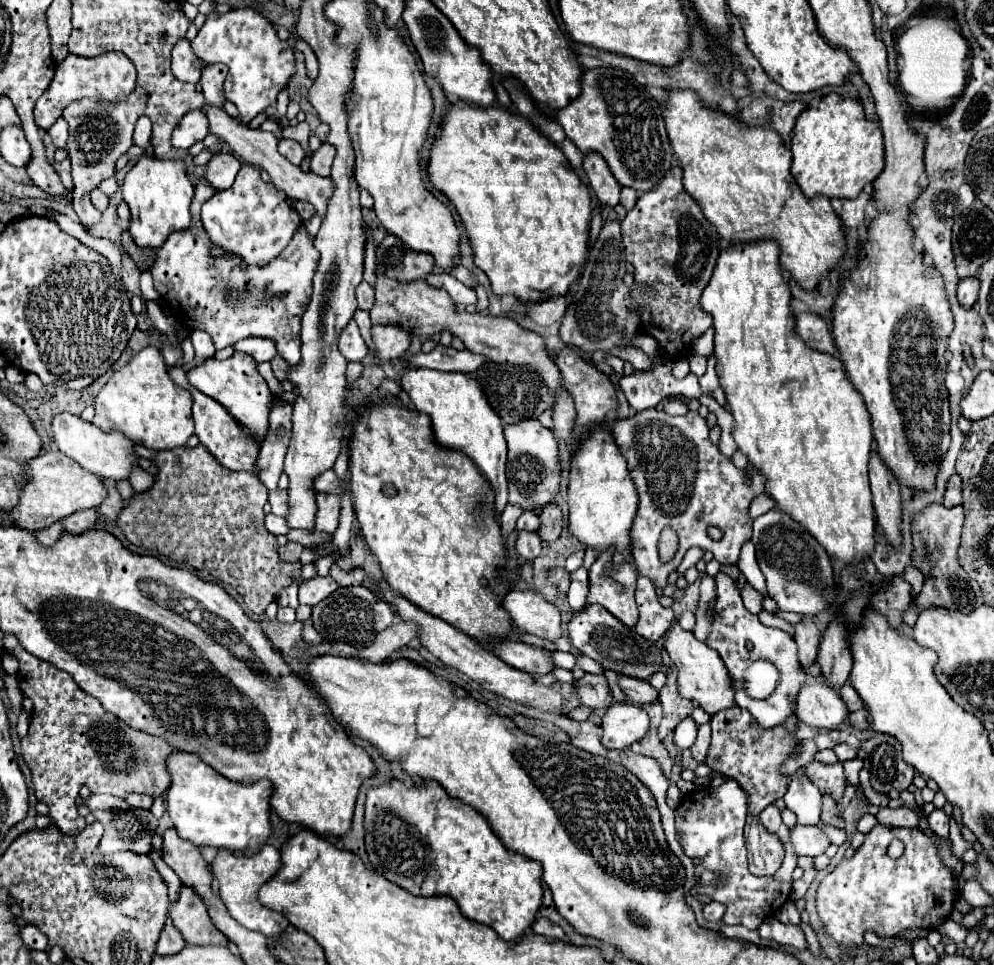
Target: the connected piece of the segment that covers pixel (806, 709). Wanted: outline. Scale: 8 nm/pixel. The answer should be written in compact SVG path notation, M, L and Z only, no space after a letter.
M808 677L796 699L796 717L802 723L830 731L840 729L848 715L850 711L836 689Z

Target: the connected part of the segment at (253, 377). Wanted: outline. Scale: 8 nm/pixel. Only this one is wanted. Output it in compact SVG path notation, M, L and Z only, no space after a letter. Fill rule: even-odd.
M236 351L232 357L228 357L224 361L210 357L210 359L202 361L200 365L196 365L194 369L190 369L186 375L188 375L188 381L192 385L196 385L198 391L206 393L208 397L216 399L222 407L232 411L232 417L242 421L244 429L254 433L258 439L264 439L264 433L268 427L268 405L272 401L272 393L270 393L266 381L260 377L260 373L256 369L256 361L250 355Z

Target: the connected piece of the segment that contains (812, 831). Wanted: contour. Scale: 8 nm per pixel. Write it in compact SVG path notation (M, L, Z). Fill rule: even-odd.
M796 825L790 829L790 845L798 855L816 857L822 855L824 849L830 845L828 837L814 825Z

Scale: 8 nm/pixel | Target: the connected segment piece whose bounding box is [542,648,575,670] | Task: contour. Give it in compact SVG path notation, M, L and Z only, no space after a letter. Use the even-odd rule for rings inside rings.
M543 649L545 653L553 659L553 662L557 667L572 670L575 665L575 657L571 653L555 651L551 652L546 649Z

